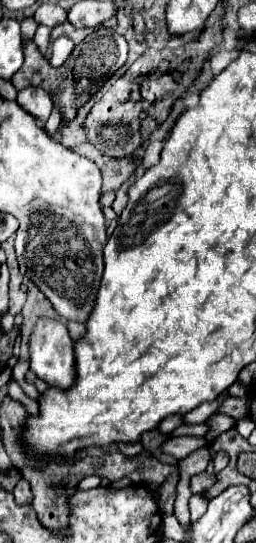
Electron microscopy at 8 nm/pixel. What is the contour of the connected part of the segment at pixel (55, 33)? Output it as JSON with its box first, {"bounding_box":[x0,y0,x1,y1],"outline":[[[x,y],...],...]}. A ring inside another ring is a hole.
{"bounding_box":[50,21,82,43],"outline":[[[64,21],[64,23],[60,23],[60,25],[56,25],[56,27],[52,29],[52,33],[50,33],[50,41],[54,41],[54,39],[60,37],[60,35],[68,35],[68,37],[76,39],[76,43],[78,43],[78,39],[82,41],[82,33],[76,35],[76,33],[74,33],[74,27],[72,27],[68,21]]]}

